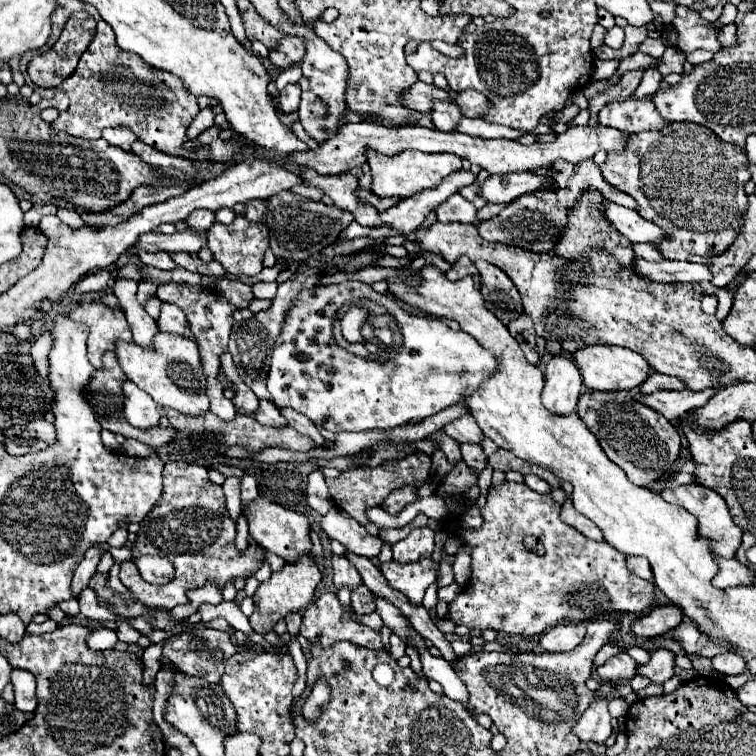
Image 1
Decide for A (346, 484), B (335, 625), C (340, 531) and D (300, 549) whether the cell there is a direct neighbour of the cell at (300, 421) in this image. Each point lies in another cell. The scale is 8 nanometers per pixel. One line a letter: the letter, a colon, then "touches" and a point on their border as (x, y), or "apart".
A: apart
B: apart
C: apart
D: apart

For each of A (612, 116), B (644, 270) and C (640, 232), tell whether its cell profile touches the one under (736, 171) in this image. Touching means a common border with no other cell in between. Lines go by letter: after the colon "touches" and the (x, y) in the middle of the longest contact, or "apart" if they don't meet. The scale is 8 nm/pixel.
A: touches (652, 129)
B: touches (675, 259)
C: touches (654, 224)

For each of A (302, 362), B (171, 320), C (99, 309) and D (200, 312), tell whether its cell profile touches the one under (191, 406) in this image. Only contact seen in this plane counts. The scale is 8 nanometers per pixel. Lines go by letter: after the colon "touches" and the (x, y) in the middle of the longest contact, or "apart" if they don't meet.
A: apart
B: touches (178, 334)
C: touches (122, 340)
D: touches (204, 374)

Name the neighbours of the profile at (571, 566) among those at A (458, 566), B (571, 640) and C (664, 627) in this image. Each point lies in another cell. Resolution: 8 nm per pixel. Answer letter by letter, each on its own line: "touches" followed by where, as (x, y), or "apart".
A: touches (470, 567)
B: touches (564, 623)
C: touches (647, 610)

